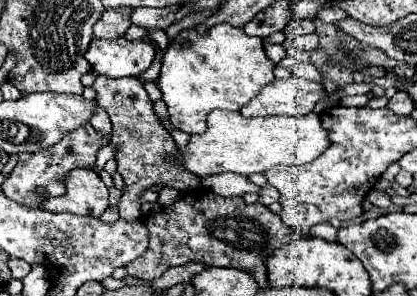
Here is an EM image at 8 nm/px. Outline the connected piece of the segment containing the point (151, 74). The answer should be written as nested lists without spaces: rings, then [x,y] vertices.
[[[160,51],[160,53],[156,53],[155,60],[153,61],[152,65],[150,66],[149,69],[147,69],[140,77],[140,80],[143,83],[146,82],[155,82],[158,78],[158,75],[160,73],[161,69],[161,59],[163,52]]]

